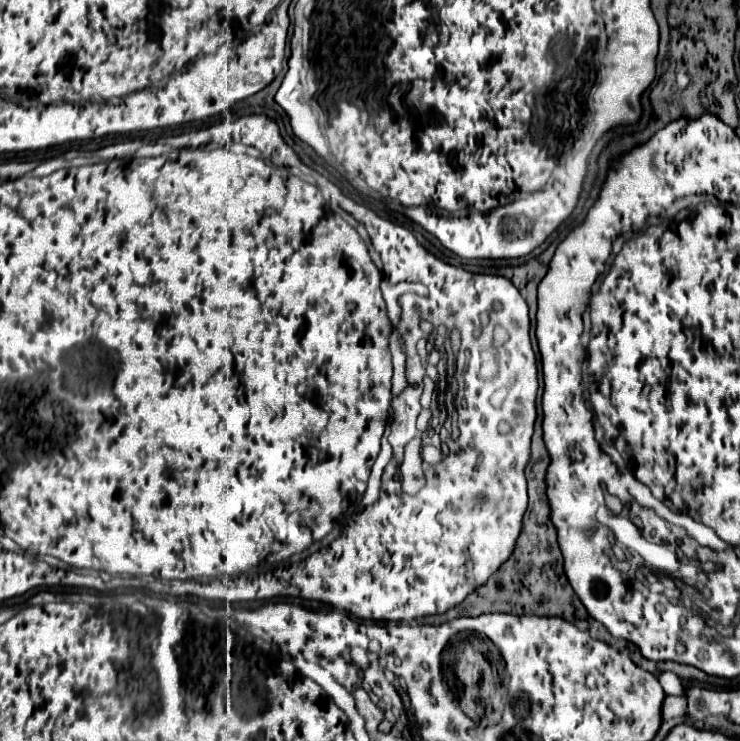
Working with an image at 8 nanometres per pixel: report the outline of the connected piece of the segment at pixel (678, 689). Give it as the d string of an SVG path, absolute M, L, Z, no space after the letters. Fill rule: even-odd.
M659 672L657 680L663 686L665 694L683 694L683 690L685 690L685 686L679 680L679 676L673 674L673 672Z

